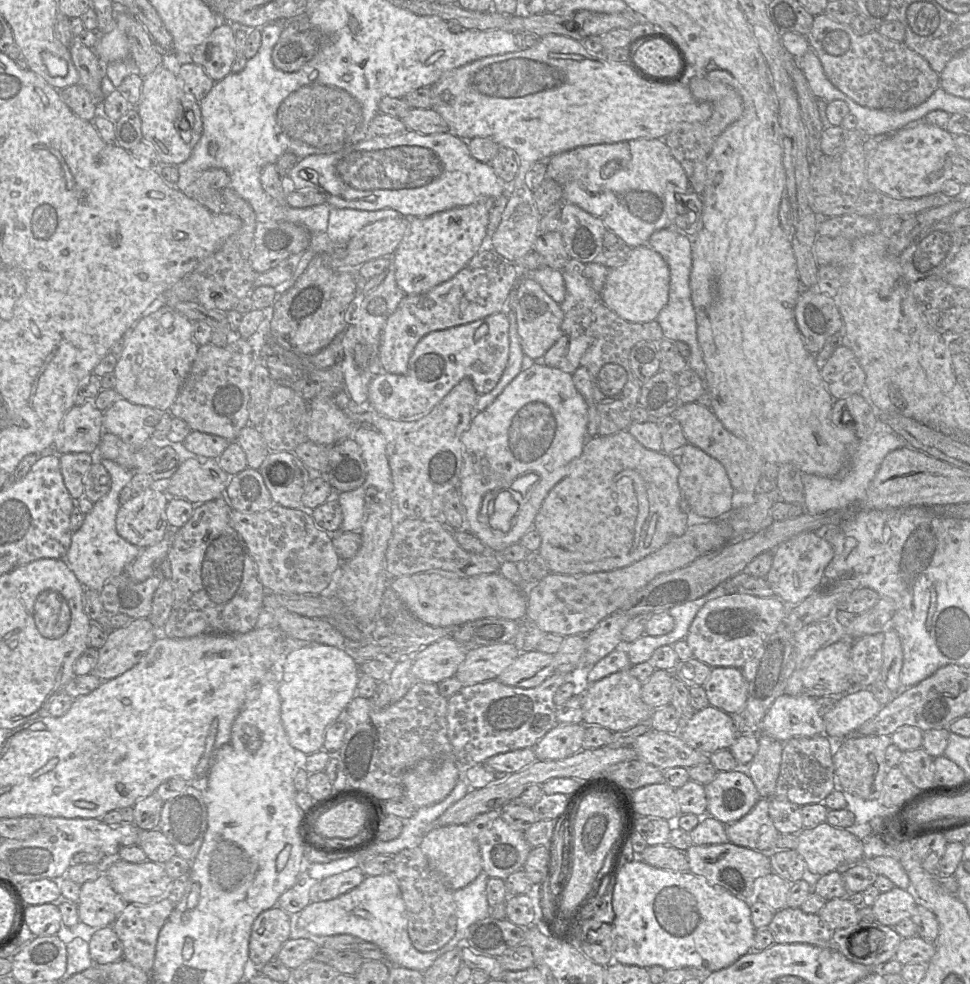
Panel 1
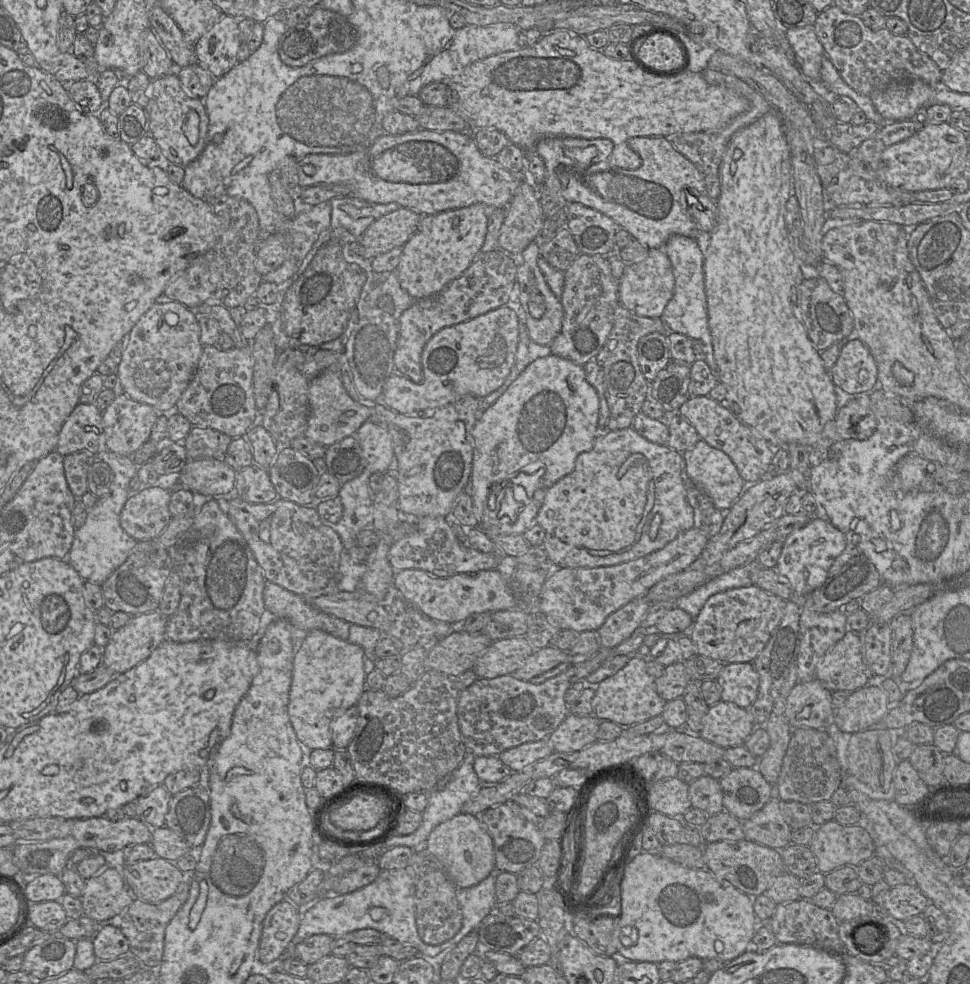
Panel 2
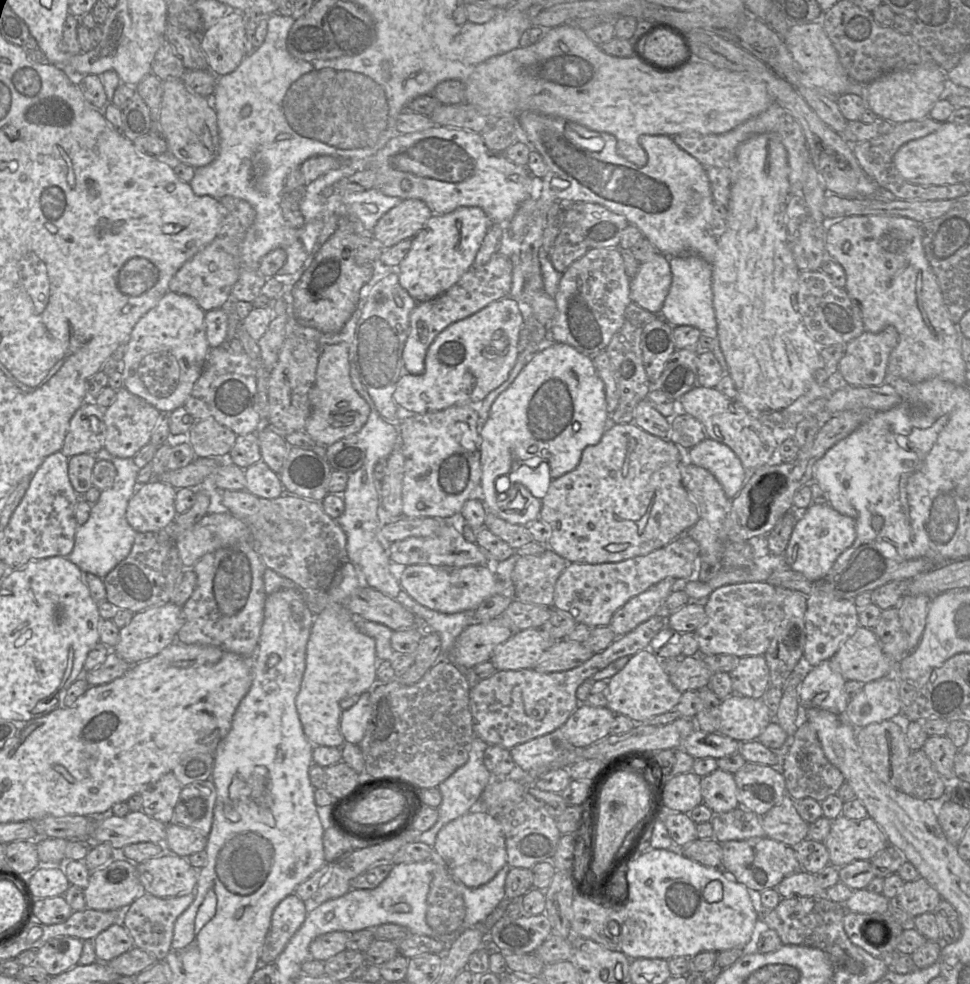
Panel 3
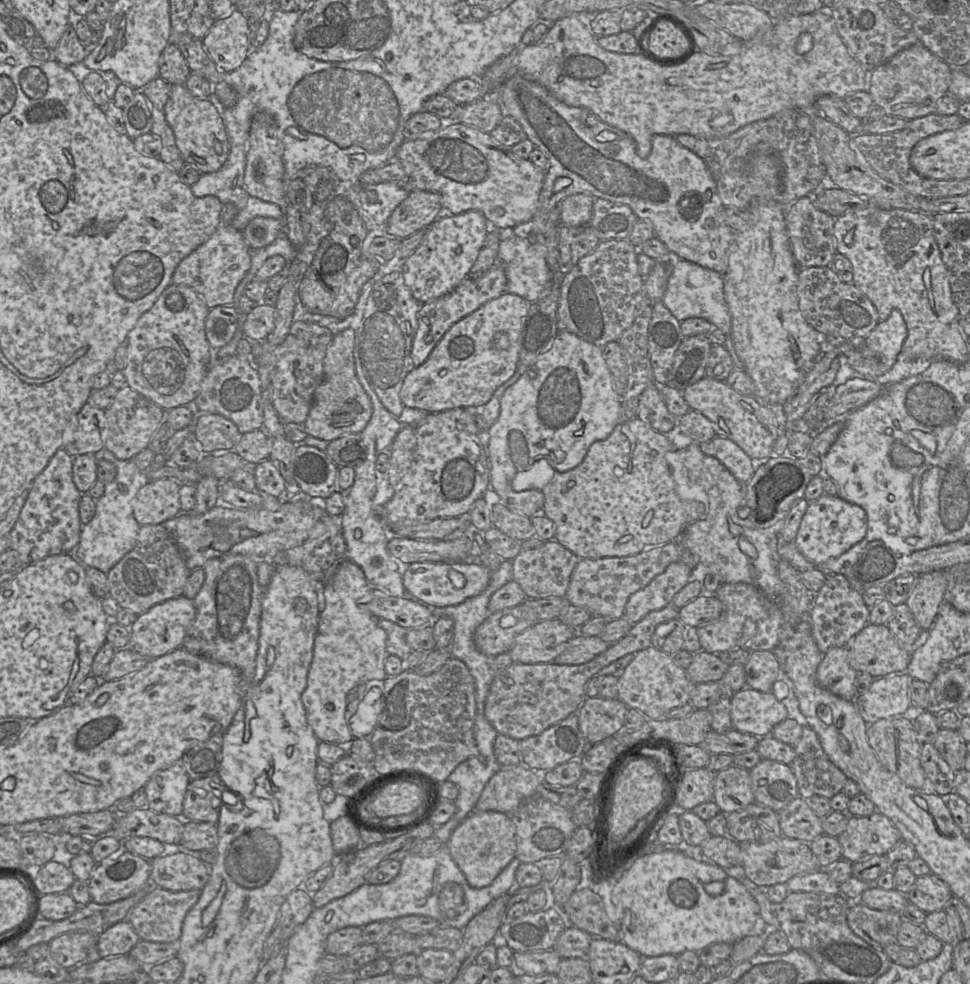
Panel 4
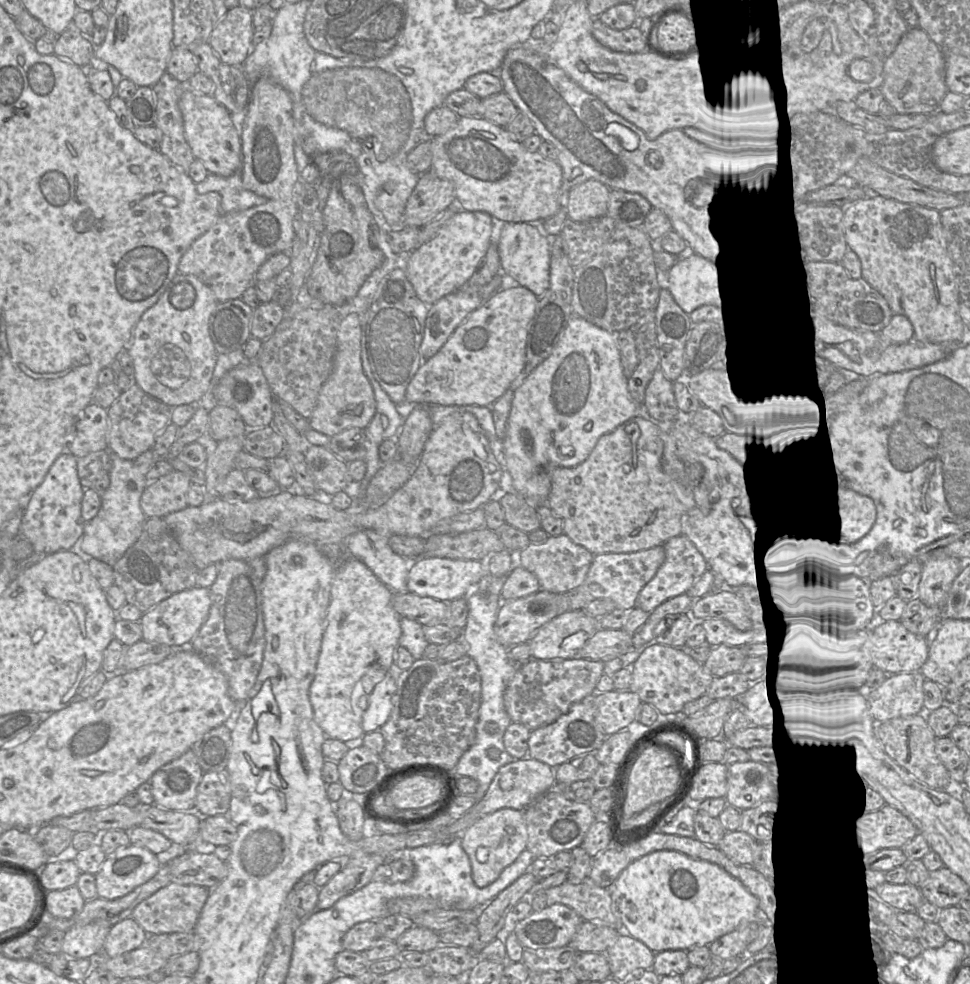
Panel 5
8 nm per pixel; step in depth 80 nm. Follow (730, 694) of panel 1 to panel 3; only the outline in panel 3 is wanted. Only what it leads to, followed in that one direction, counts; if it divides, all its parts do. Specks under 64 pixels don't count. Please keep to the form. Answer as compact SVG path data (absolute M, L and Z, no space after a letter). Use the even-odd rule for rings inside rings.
M763 655L740 658L729 674L734 694L758 699L764 696L769 687L770 673Z

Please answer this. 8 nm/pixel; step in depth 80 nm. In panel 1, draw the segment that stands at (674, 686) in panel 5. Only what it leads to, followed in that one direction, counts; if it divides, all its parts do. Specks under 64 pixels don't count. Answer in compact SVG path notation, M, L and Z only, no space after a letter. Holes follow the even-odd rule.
M629 668L591 683L583 693L582 723L601 726L615 733L648 722L654 710L642 700L641 689L642 682L631 675Z

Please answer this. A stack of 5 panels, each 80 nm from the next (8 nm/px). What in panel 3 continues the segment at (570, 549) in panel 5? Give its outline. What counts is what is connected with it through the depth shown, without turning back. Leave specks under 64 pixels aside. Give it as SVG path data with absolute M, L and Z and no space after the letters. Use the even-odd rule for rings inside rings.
M549 547L539 555L519 557L511 577L513 597L526 603L553 607L555 584L569 564Z

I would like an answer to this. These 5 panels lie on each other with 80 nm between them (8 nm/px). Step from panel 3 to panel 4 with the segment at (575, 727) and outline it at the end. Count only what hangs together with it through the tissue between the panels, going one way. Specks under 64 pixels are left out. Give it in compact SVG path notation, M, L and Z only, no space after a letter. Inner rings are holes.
M586 698L577 710L578 724L589 746L620 731L629 708L618 698Z

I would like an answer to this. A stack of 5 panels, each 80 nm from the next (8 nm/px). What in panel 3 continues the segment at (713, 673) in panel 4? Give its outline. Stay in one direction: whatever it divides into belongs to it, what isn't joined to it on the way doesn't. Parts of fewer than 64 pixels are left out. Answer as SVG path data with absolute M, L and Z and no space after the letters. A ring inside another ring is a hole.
M699 656L681 657L678 667L669 674L670 682L681 693L706 687L713 673Z

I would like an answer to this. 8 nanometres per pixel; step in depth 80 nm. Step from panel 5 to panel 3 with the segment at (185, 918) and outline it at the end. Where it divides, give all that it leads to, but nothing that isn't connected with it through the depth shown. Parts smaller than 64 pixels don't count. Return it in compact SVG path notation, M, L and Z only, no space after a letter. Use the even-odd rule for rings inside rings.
M144 892L123 911L121 923L131 935L135 947L151 954L158 961L164 961L171 947L174 924L194 899L194 892L166 898Z

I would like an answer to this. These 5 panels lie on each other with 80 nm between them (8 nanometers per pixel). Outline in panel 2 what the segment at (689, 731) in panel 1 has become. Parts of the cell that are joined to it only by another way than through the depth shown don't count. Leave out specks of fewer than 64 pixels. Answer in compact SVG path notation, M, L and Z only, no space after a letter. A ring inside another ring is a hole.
M720 701L709 707L698 735L727 749L743 745L756 727L749 709Z

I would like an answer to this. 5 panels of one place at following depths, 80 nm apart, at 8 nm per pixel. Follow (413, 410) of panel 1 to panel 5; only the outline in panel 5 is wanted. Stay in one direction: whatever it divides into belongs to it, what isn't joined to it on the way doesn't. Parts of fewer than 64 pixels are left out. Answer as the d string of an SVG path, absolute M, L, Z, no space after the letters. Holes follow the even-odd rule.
M520 285L494 293L456 328L434 356L423 360L407 387L406 400L423 405L491 406L525 368L528 328L538 300Z

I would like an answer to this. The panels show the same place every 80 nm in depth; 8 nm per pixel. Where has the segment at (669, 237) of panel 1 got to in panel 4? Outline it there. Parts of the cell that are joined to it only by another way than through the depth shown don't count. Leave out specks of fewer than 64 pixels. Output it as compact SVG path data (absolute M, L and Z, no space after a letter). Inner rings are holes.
M675 259L670 268L663 303L679 320L703 318L721 329L726 335L731 332L731 315L724 294L723 277L715 270L704 268L694 262Z

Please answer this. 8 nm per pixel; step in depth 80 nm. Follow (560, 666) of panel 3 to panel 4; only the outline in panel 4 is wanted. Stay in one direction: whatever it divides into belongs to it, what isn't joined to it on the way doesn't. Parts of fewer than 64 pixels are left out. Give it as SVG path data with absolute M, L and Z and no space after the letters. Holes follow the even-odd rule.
M576 635L553 663L560 665L584 664L604 652L609 646L610 644L602 640L600 636Z

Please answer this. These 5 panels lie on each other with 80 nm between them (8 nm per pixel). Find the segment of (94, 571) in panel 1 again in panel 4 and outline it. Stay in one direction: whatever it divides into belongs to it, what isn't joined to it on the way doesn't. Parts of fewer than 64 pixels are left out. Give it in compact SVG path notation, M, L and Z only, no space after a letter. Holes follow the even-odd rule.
M105 447L95 453L95 456L97 461L104 458L113 463L117 474L113 481L105 485L104 494L95 500L94 517L82 526L76 553L85 565L97 568L107 574L136 544L140 525L134 518L131 501L149 480L146 472L139 470L133 458L120 460Z

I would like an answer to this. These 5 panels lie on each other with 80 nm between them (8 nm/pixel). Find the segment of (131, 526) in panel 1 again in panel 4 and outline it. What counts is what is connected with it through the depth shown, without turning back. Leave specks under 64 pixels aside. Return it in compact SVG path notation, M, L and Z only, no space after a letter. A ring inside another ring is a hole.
M170 478L147 481L131 501L133 515L139 525L161 524L180 514L180 487Z

